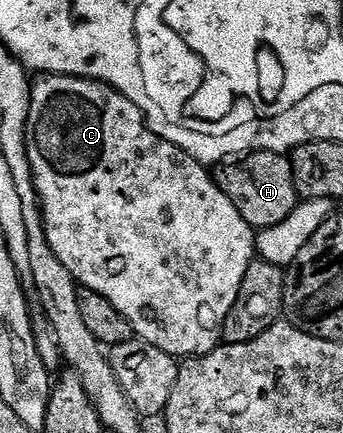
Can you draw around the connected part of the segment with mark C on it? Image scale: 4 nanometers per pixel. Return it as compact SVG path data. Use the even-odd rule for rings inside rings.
M45 75L37 80L32 82L33 94L31 95L31 111L29 112L29 158L31 159L33 182L37 187L37 197L41 200L41 215L45 219L45 234L47 235L48 242L51 243L51 249L55 251L55 255L59 255L59 261L63 263L63 267L67 267L67 271L71 271L71 275L77 280L78 286L103 295L103 299L107 299L111 303L111 307L115 307L115 311L119 311L119 315L123 315L123 319L127 319L133 324L134 334L144 344L159 347L159 351L167 351L178 359L206 357L208 353L212 353L214 349L222 344L225 320L231 315L231 311L241 294L241 288L243 287L243 281L249 266L255 260L255 231L245 222L243 215L239 215L235 203L231 203L231 199L227 199L227 195L217 185L214 174L202 162L197 161L191 155L187 155L179 146L173 145L167 139L163 139L151 132L149 125L145 121L145 113L139 111L139 107L135 107L135 103L131 103L131 99L127 99L119 91L112 89L110 85L103 85L100 81L89 81L85 77Z

